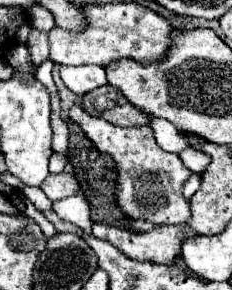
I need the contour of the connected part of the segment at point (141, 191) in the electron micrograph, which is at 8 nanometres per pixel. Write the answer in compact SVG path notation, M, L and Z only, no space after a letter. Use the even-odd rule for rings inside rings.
M77 102L69 108L69 118L81 126L85 136L101 150L113 156L119 180L117 180L117 204L125 216L133 220L147 220L153 224L183 224L191 218L189 202L183 196L183 184L193 174L183 166L177 154L169 154L159 148L149 126L121 128L103 118L89 116Z

